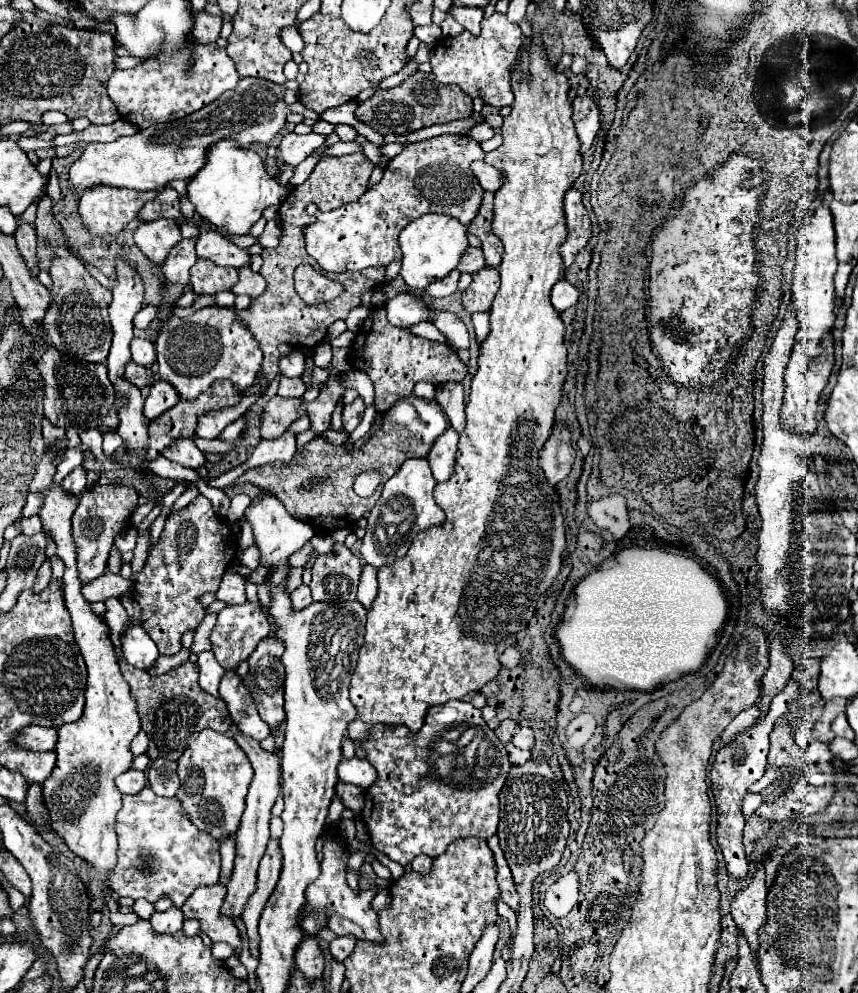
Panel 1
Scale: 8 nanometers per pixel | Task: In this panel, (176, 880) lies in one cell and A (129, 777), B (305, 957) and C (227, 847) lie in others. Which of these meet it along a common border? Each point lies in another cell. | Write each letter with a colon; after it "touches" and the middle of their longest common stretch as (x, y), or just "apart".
A: touches (137, 793)
B: apart
C: touches (220, 860)

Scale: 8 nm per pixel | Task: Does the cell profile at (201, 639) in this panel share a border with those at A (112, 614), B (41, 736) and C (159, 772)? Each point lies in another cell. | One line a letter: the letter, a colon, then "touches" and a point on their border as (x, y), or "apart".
A: apart
B: apart
C: apart

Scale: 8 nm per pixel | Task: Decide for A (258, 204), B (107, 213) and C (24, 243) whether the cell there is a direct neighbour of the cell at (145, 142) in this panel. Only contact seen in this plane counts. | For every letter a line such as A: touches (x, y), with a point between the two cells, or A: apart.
A: touches (213, 145)
B: touches (119, 187)
C: apart

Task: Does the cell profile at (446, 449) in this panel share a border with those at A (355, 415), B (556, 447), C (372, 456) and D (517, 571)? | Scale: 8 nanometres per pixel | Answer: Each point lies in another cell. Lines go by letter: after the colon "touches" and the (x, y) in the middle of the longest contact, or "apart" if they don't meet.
A: apart
B: apart
C: touches (435, 440)
D: touches (454, 462)

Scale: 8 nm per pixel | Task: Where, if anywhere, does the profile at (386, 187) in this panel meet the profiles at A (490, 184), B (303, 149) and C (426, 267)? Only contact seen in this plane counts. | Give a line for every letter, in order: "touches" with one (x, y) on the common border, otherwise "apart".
A: touches (475, 175)
B: apart
C: touches (420, 216)

